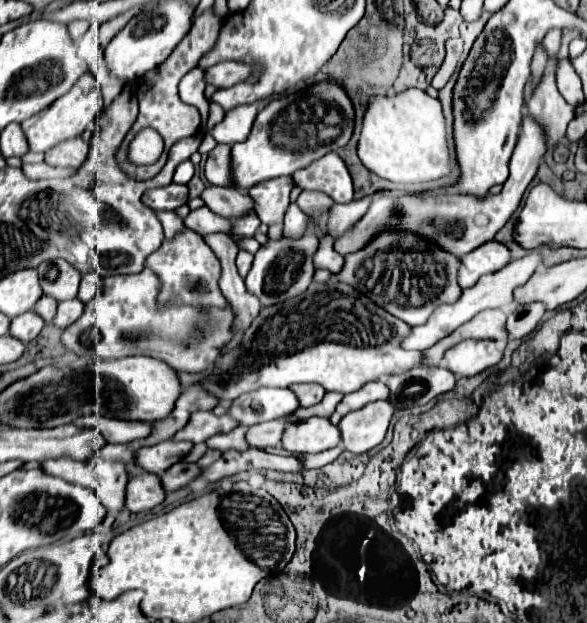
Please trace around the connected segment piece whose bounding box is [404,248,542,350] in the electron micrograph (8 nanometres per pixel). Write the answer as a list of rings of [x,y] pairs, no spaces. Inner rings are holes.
[[[534,248],[530,250],[524,258],[518,258],[518,260],[512,260],[510,264],[506,264],[502,270],[494,272],[494,274],[486,274],[482,276],[482,280],[478,280],[472,288],[466,288],[460,296],[458,302],[454,304],[442,304],[436,308],[434,316],[422,324],[422,326],[416,326],[412,330],[412,334],[404,340],[404,348],[416,348],[416,350],[428,350],[432,344],[436,344],[440,338],[448,336],[450,332],[454,332],[458,326],[466,324],[468,320],[472,320],[478,312],[482,310],[488,310],[488,308],[508,308],[514,300],[514,288],[526,284],[526,280],[530,280],[530,276],[534,274],[534,270],[542,264],[542,252],[540,248]]]

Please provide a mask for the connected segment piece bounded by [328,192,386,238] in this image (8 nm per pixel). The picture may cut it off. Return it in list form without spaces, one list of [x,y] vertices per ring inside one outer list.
[[[376,192],[376,194],[364,196],[360,200],[352,200],[348,204],[334,204],[328,214],[328,232],[336,238],[342,236],[342,232],[348,232],[366,214],[370,202],[382,194],[386,194],[386,192]]]

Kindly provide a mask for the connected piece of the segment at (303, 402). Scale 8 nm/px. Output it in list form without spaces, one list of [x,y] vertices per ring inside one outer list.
[[[294,384],[294,394],[302,408],[308,408],[308,406],[320,402],[324,392],[326,390],[320,384]]]

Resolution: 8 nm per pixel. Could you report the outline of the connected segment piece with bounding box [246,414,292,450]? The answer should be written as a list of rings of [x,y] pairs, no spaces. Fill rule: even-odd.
[[[292,414],[280,416],[278,420],[254,424],[246,434],[248,444],[254,446],[254,448],[266,448],[266,450],[282,448],[282,432],[290,424],[290,418],[292,418]]]

